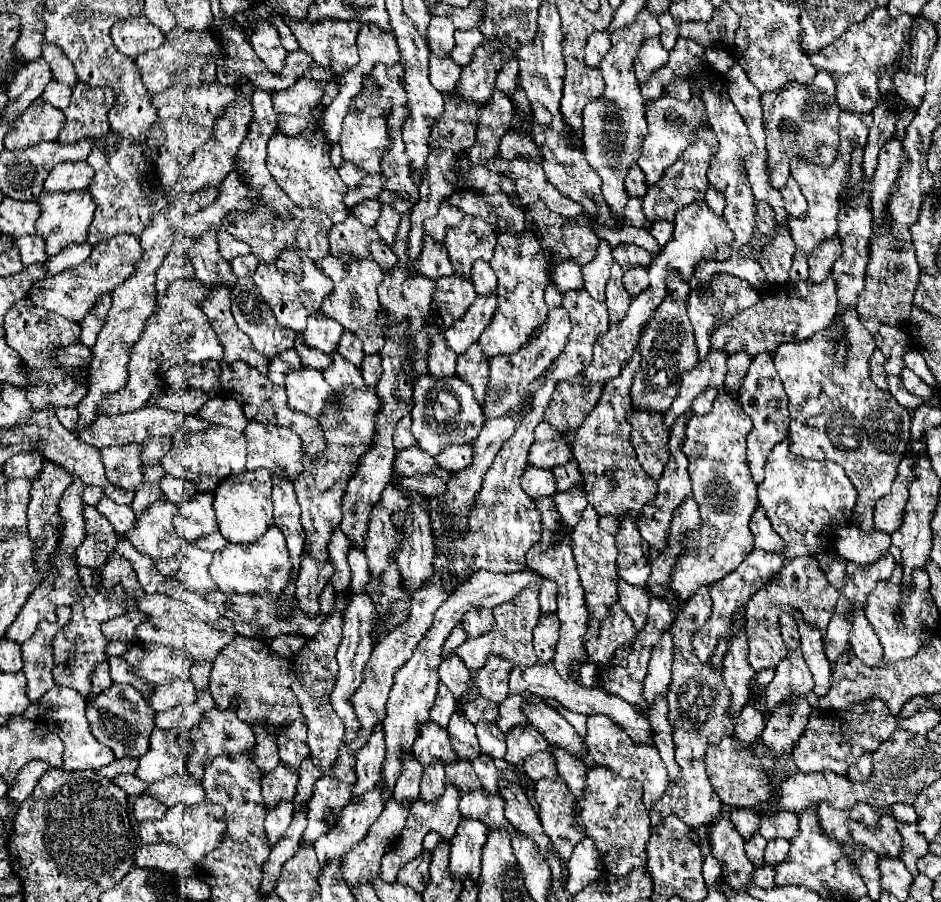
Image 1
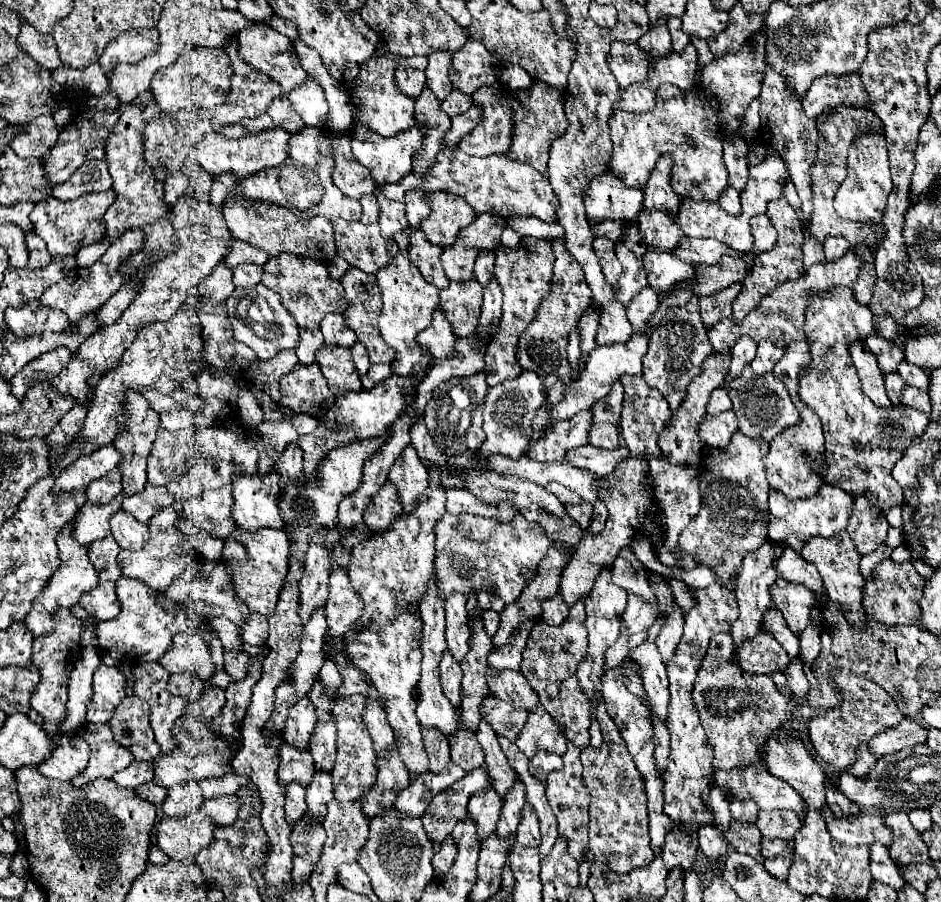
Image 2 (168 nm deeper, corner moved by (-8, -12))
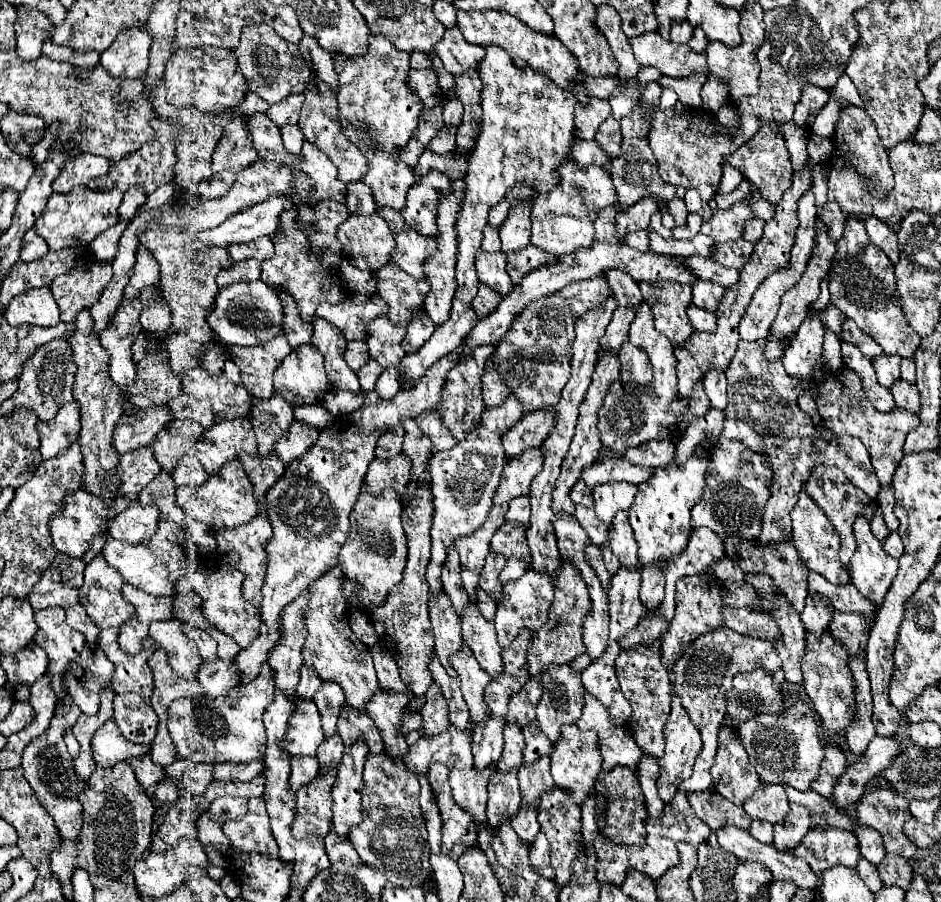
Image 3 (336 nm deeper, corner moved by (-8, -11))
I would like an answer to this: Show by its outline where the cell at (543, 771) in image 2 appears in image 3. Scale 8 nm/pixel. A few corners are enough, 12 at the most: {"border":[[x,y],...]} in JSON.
{"border":[[536,720],[522,728],[526,746],[524,762],[552,754],[550,740]]}

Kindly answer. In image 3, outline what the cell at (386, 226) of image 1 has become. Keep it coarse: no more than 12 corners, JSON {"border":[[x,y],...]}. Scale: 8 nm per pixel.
{"border":[[370,36],[336,52],[342,132],[368,160],[376,204],[404,208],[414,168],[398,150],[420,98],[408,54]]}

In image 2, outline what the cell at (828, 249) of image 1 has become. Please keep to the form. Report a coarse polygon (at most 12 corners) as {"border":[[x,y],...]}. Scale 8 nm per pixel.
{"border":[[842,237],[824,241],[826,263],[834,263],[850,249]]}

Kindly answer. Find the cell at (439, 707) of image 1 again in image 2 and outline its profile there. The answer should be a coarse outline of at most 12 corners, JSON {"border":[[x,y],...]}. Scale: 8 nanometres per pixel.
{"border":[[444,651],[440,683],[454,709],[460,707],[460,665]]}

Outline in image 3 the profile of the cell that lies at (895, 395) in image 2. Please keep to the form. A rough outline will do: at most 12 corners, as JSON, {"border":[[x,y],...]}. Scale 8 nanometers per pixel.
{"border":[[882,354],[874,360],[878,382],[890,388],[900,378],[902,358]]}

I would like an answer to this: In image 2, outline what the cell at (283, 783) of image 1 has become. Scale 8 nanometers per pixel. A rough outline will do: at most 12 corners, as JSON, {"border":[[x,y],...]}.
{"border":[[280,747],[278,783],[308,787],[312,757],[308,751]]}

